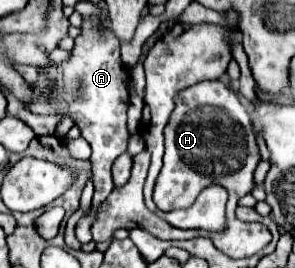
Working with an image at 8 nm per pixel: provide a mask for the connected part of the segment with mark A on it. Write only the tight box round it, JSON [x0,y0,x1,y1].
[22,20,130,244]

